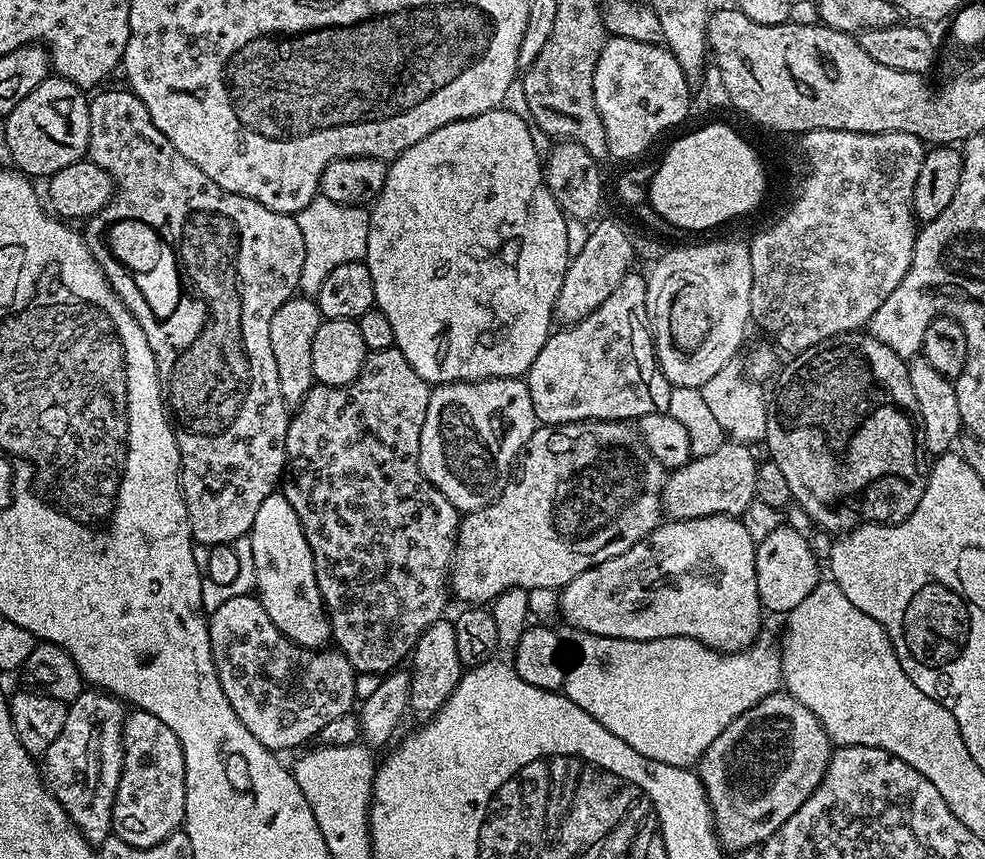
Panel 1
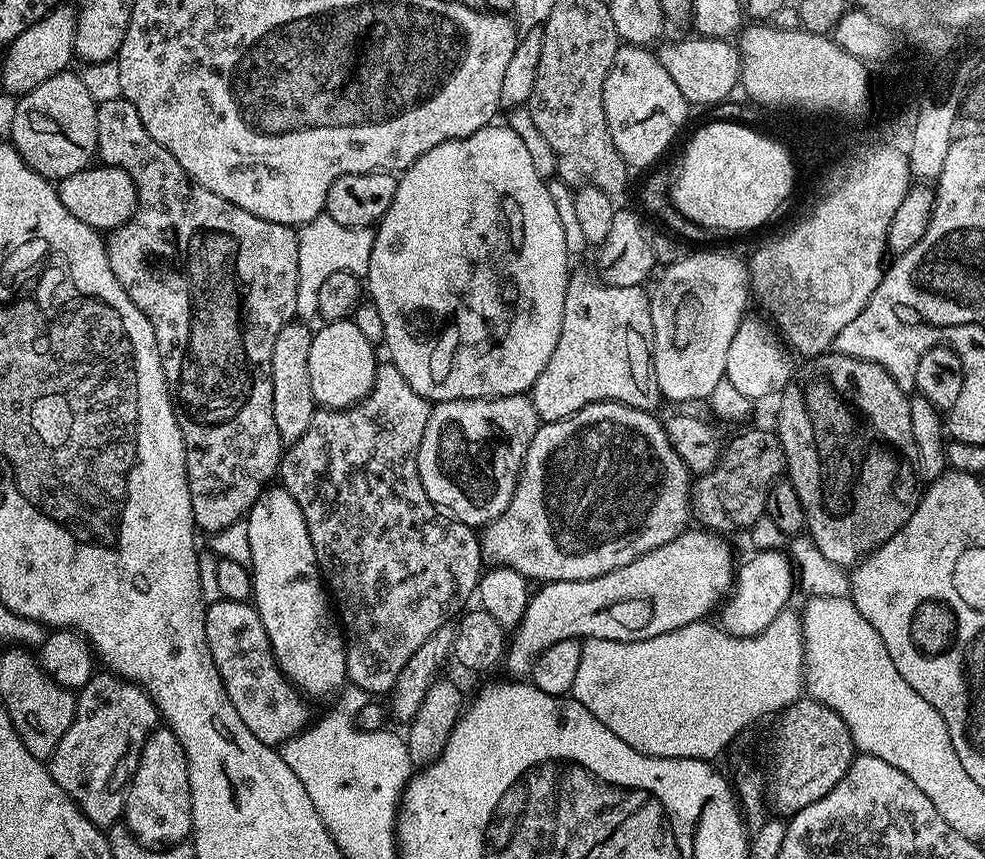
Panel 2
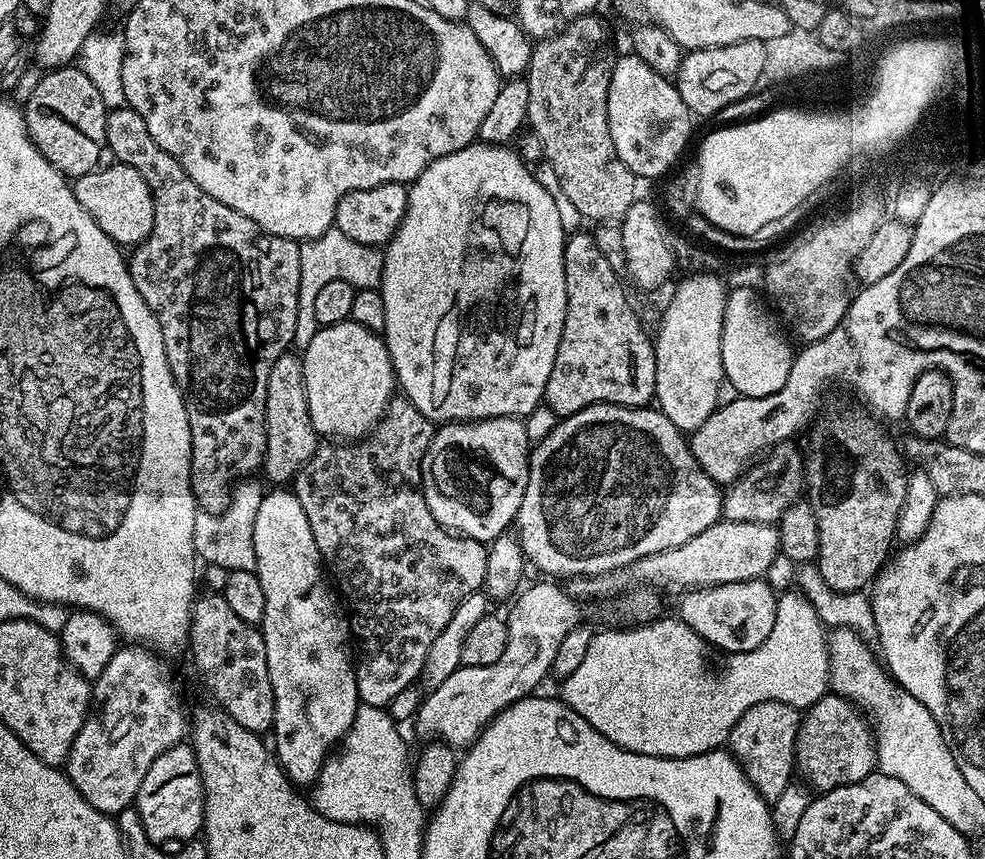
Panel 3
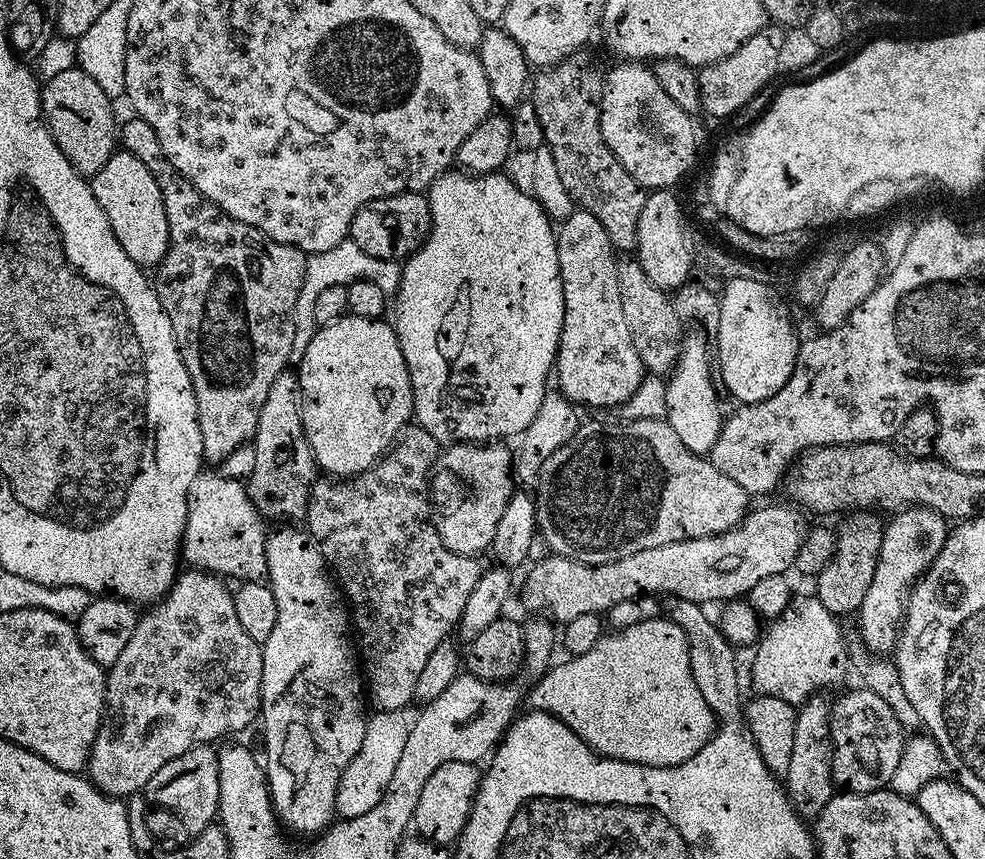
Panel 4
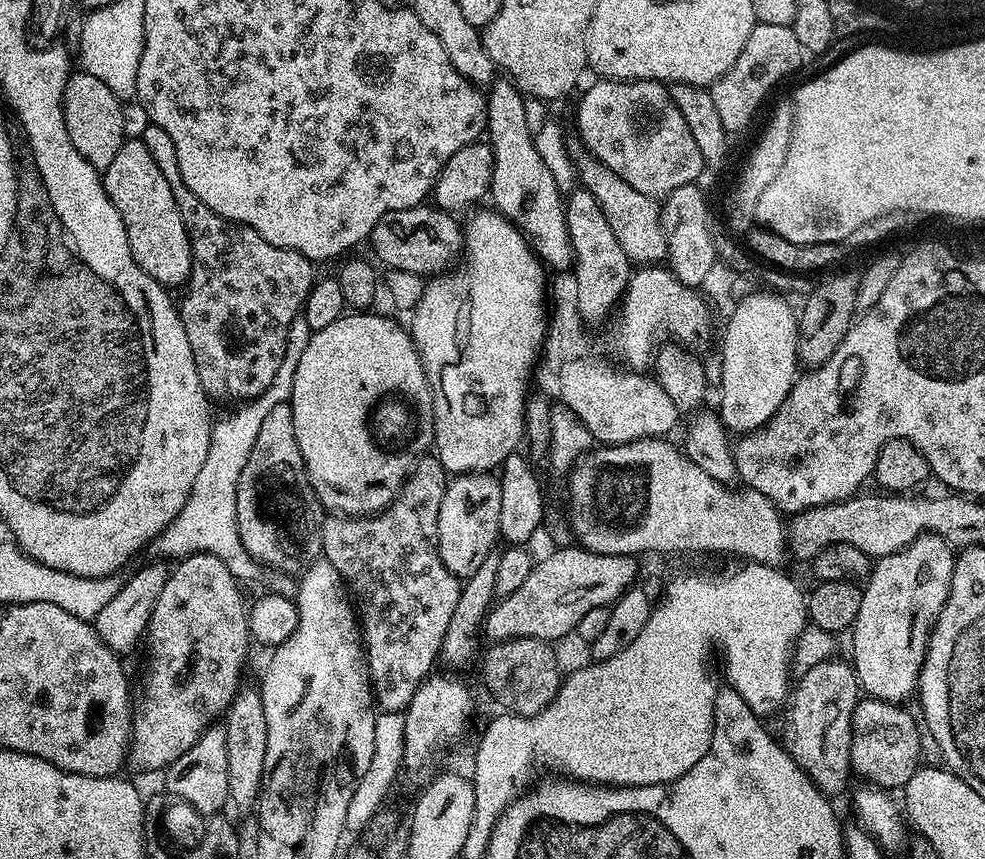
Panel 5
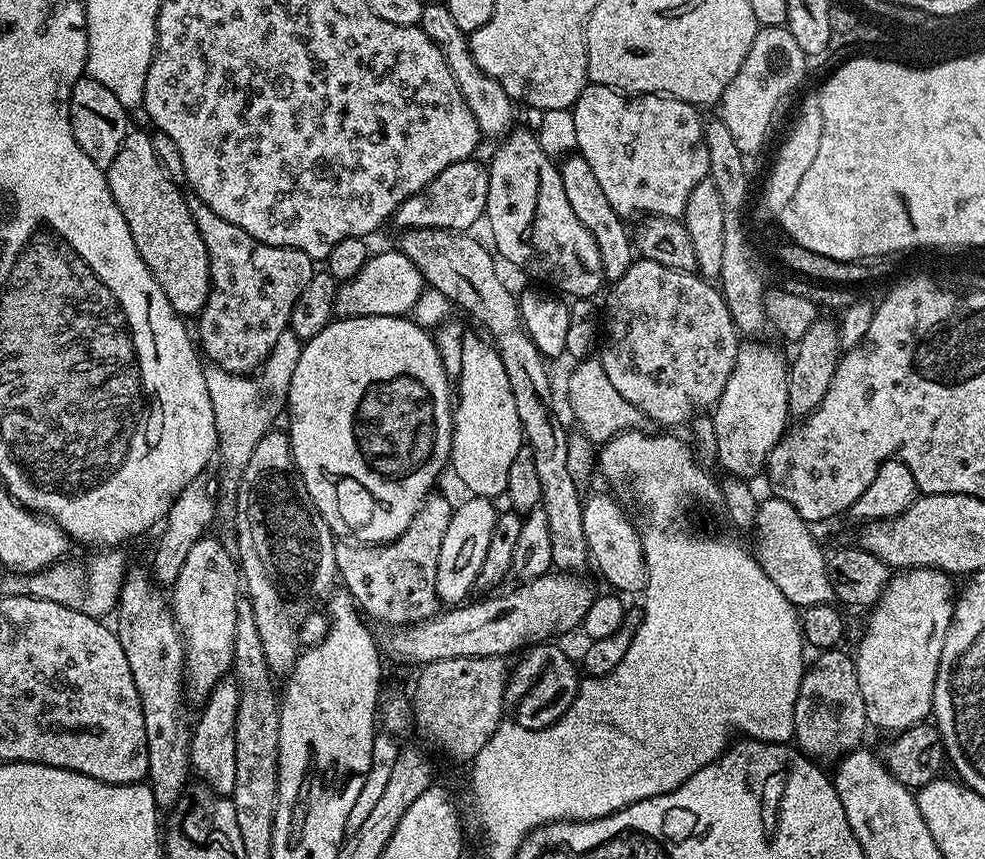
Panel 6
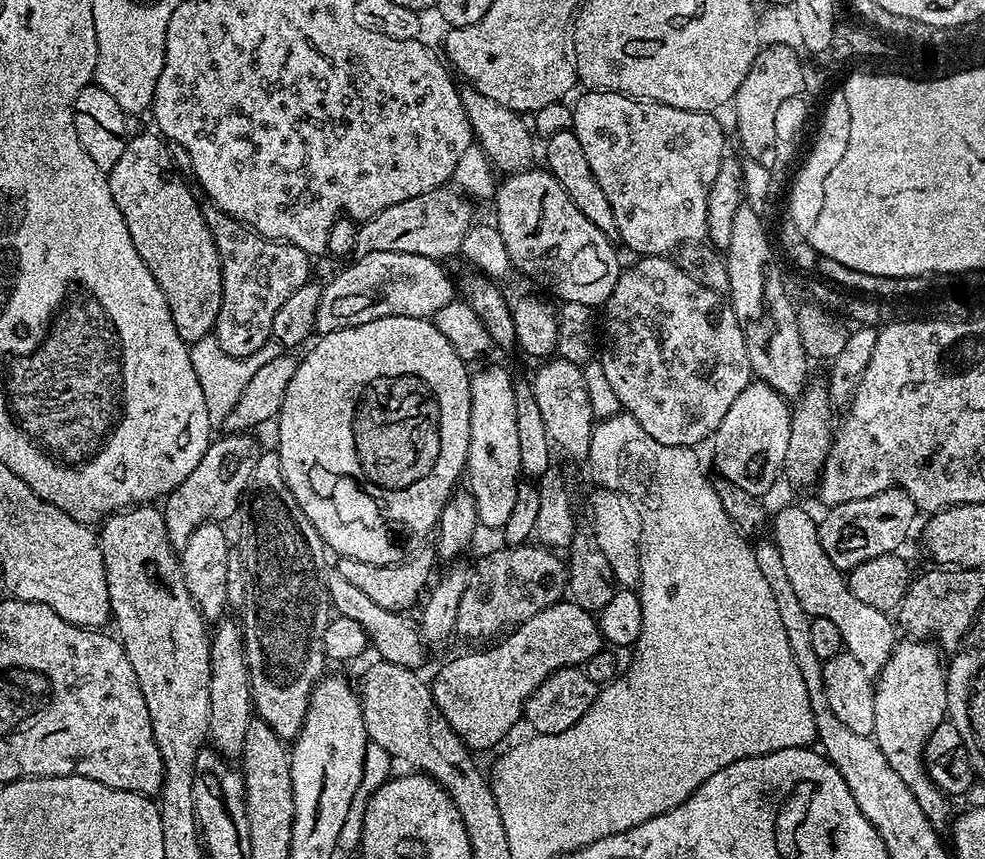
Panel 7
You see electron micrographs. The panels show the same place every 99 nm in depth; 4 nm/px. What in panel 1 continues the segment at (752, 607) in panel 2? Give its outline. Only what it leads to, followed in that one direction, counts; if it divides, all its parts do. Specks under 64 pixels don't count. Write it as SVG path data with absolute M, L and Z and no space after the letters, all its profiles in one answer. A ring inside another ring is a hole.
M781 526L767 534L756 546L756 581L758 598L765 609L787 614L822 583L821 561L816 558L809 544L809 537Z

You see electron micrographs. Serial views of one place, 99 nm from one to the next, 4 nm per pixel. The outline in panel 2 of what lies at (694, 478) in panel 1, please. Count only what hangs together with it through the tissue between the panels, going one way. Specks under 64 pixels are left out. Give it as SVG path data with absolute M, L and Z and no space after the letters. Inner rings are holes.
M775 431L748 432L740 437L730 448L725 447L720 457L720 463L711 472L703 473L694 484L694 514L700 518L705 529L717 534L725 534L731 528L751 530L753 526L766 516L768 511L768 495L776 485L777 480L785 475L786 465L784 451Z

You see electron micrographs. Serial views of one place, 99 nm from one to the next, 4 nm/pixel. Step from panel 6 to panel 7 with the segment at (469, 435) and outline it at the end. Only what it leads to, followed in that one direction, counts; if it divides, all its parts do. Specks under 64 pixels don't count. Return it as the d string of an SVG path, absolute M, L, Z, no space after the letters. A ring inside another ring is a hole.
M484 368L480 373L471 377L470 398L470 446L468 447L468 463L466 465L466 488L471 492L477 506L477 518L485 528L503 529L507 515L514 507L514 494L520 470L520 443L516 429L516 399L512 389L513 373L504 368Z

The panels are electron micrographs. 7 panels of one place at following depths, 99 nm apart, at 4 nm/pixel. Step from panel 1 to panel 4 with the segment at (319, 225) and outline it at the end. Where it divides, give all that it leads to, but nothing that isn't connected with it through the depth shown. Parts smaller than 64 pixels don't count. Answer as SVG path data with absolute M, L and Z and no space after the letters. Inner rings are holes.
M351 238L343 240L338 246L330 246L330 250L311 253L306 259L306 274L302 282L302 290L298 294L296 303L296 333L294 334L294 346L290 350L290 361L298 366L302 362L302 354L306 354L306 346L310 346L310 338L314 338L317 325L312 318L314 310L314 298L322 294L329 286L353 284L355 280L369 280L374 286L382 289L382 294L388 297L395 297L400 285L401 265L394 260L383 260L366 254Z

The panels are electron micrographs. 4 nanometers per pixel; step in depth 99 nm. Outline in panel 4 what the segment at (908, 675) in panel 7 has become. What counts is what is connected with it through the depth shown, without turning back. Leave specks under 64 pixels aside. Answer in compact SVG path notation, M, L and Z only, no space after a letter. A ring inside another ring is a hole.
M911 505L893 516L895 517L885 525L874 578L871 579L870 589L867 590L857 615L860 622L861 641L869 650L877 654L889 653L895 647L907 594L940 553L948 535L945 517L929 508Z

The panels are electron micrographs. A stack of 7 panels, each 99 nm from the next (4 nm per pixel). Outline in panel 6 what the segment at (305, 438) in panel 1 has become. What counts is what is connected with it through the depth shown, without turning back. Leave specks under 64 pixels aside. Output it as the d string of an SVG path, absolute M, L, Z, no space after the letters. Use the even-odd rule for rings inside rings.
M430 494L424 499L424 504L399 540L371 546L337 543L336 571L339 579L344 579L343 587L367 617L373 616L383 626L429 620L441 607L436 593L438 554L442 550L442 538L446 538L446 526L450 526L454 504L446 497L436 495Z

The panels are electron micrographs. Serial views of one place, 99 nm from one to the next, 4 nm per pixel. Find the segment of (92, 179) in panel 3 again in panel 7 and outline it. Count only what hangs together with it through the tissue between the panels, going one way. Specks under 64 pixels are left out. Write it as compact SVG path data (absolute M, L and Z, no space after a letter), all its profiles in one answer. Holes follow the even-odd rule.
M155 131L152 132L140 132L137 136L135 133L129 139L126 150L122 150L122 158L118 158L118 162L114 162L106 174L106 190L126 222L130 238L134 238L134 250L138 250L150 274L154 274L154 282L158 282L178 334L185 344L192 345L209 335L216 326L218 310L222 306L220 255L210 226L206 226L206 218L202 218L201 201L196 200L197 193L188 189L185 177L174 166L168 153L168 144Z

